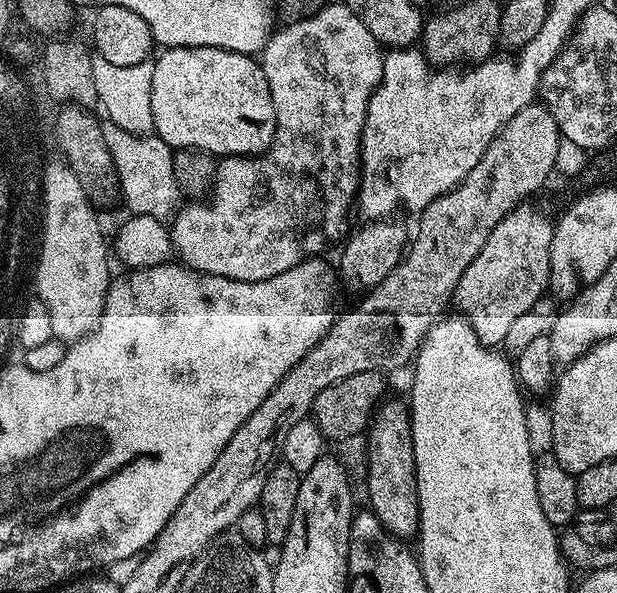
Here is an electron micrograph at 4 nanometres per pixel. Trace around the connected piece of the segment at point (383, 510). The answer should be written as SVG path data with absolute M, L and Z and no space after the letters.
M389 396L376 406L366 430L368 437L368 501L370 511L386 527L386 531L401 539L415 538L420 532L418 483L412 446L412 414L409 406Z

